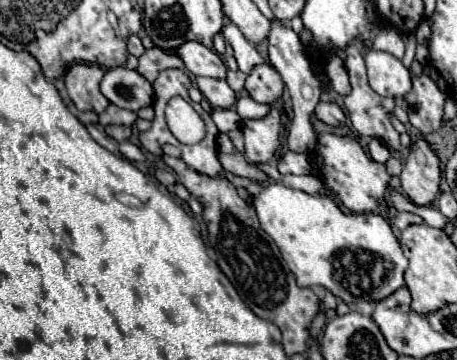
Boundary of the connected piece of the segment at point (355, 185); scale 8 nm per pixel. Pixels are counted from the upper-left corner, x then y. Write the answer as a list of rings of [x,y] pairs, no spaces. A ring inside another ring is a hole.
[[[318,134],[318,144],[314,148],[314,154],[322,160],[322,178],[324,184],[330,192],[338,194],[338,198],[342,200],[342,204],[348,210],[360,212],[360,210],[374,210],[378,206],[378,198],[380,194],[386,192],[388,182],[390,182],[390,174],[386,170],[386,164],[378,164],[374,160],[370,160],[362,146],[358,142],[354,142],[352,138],[346,136],[334,136],[334,134]]]

